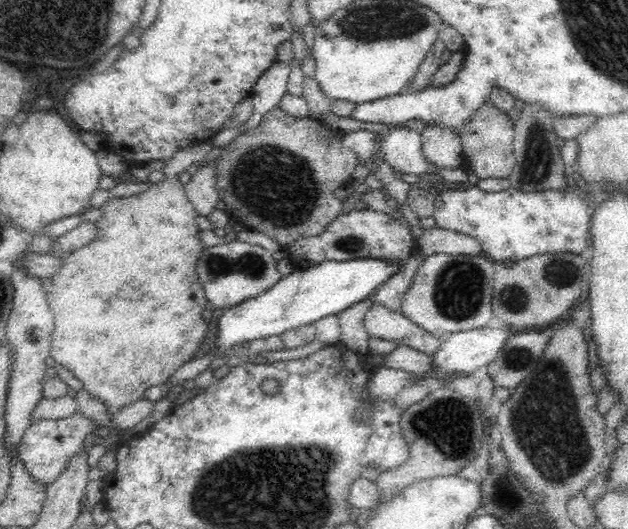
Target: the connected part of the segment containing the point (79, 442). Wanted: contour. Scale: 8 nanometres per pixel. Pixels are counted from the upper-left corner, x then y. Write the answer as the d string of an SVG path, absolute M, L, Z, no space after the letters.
M77 412L72 417L61 420L42 420L31 425L25 432L21 443L16 448L19 463L27 469L27 475L33 483L43 485L45 490L57 480L57 477L68 467L68 462L82 449L85 438L97 430L91 419Z

